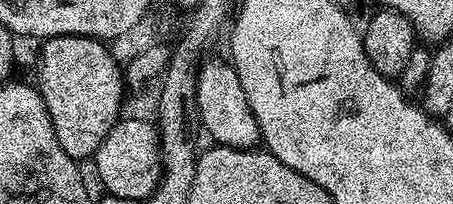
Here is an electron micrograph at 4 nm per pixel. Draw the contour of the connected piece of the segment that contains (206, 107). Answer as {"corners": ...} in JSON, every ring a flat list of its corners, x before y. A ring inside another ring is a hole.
{"corners":[[206,58,197,68,197,108,201,125,206,136,213,138,212,142,218,147,231,149,256,148,262,142,261,130,255,121,255,113,251,113,251,105,247,101,247,93,243,93,243,81,239,81,239,73,232,62,221,59]]}

